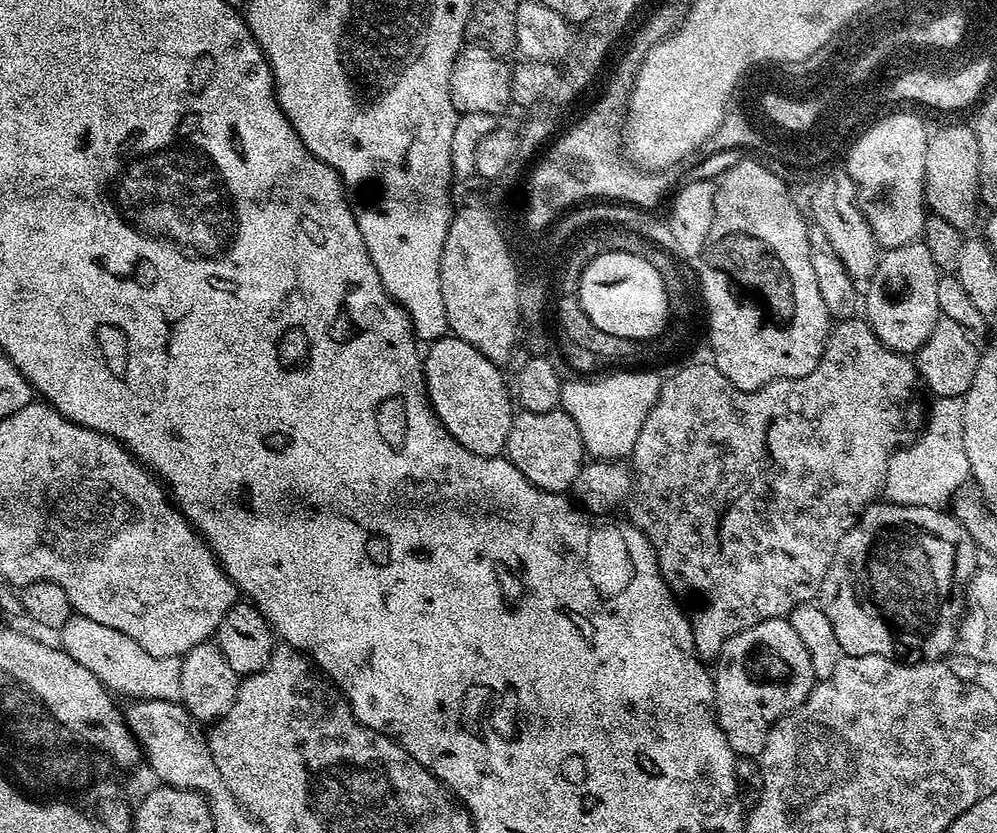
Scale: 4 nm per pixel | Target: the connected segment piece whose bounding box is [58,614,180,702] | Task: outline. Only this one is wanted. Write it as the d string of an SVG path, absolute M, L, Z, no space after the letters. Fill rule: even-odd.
M79 614L72 615L59 628L58 636L59 647L63 648L66 654L70 654L74 662L86 666L86 670L90 670L90 674L99 678L109 692L121 697L130 696L133 701L179 701L180 660L177 657L150 654L142 650L142 646L138 646L134 638Z

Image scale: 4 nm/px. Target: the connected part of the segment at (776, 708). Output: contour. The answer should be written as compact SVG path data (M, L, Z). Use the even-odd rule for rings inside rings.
M787 618L758 622L738 634L734 634L722 646L714 664L714 683L716 685L716 721L720 723L726 742L737 757L759 757L766 742L768 732L781 718L793 712L806 702L812 693L812 687L818 683L814 666L810 666L810 654L798 638L794 626Z

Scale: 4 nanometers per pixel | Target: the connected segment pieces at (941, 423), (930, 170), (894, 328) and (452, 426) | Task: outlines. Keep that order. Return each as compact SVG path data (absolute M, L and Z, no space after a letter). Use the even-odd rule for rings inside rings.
M941 396L931 402L928 429L909 448L897 447L888 463L883 495L891 503L938 508L947 505L958 489L969 483L966 445L962 443L963 399Z
M948 124L933 131L926 146L926 166L924 167L924 195L927 207L936 216L946 218L950 226L961 230L976 220L976 207L981 207L980 199L980 155L978 138L971 127L964 124Z
M922 242L887 249L879 257L876 270L867 281L868 301L865 304L863 301L862 308L868 311L866 319L872 327L872 333L887 348L915 354L924 345L926 338L930 338L934 326L942 318L937 299L941 275L934 258L930 258L930 250L926 250Z
M446 335L441 340L431 341L422 356L424 365L424 385L428 387L428 401L442 422L442 426L466 450L479 456L499 456L507 449L508 435L514 415L514 396L510 384L504 381L501 369L490 358L486 358L470 342L454 335Z

